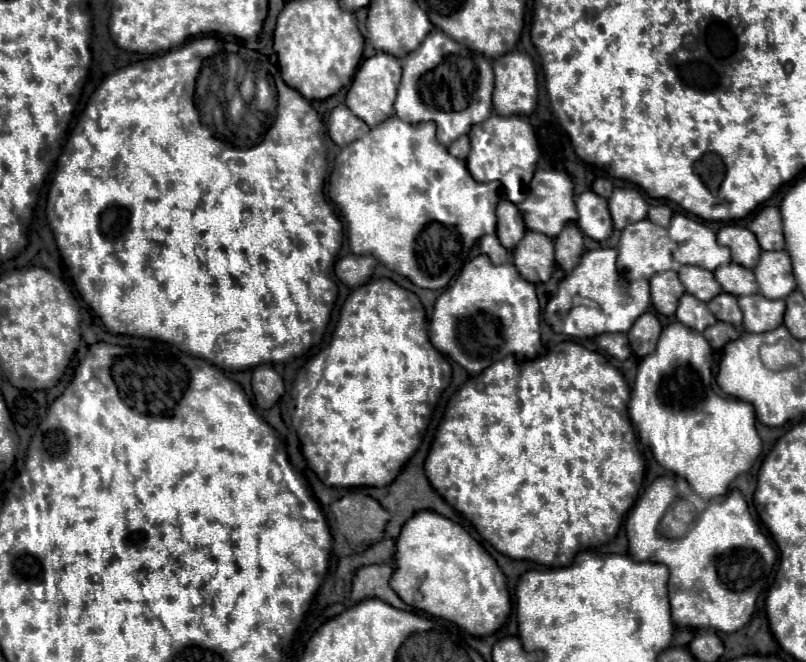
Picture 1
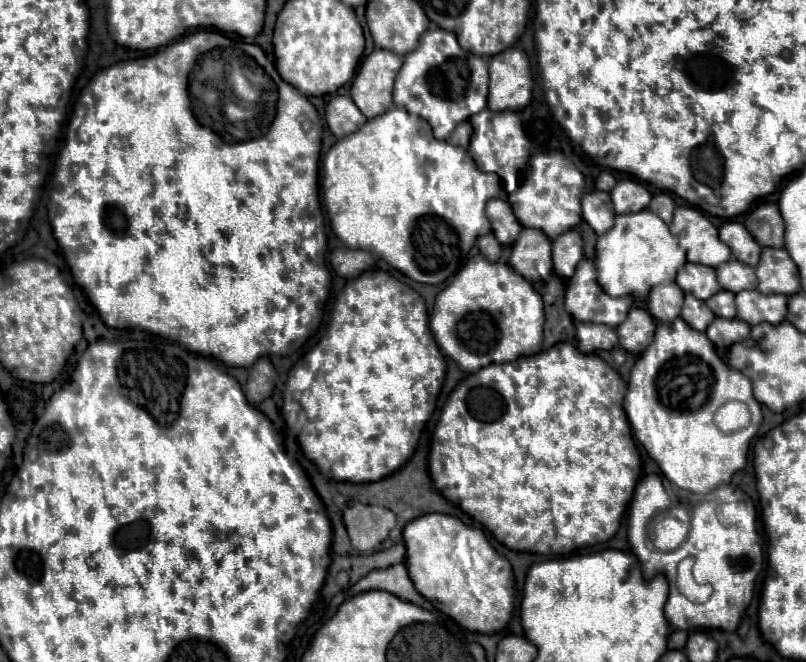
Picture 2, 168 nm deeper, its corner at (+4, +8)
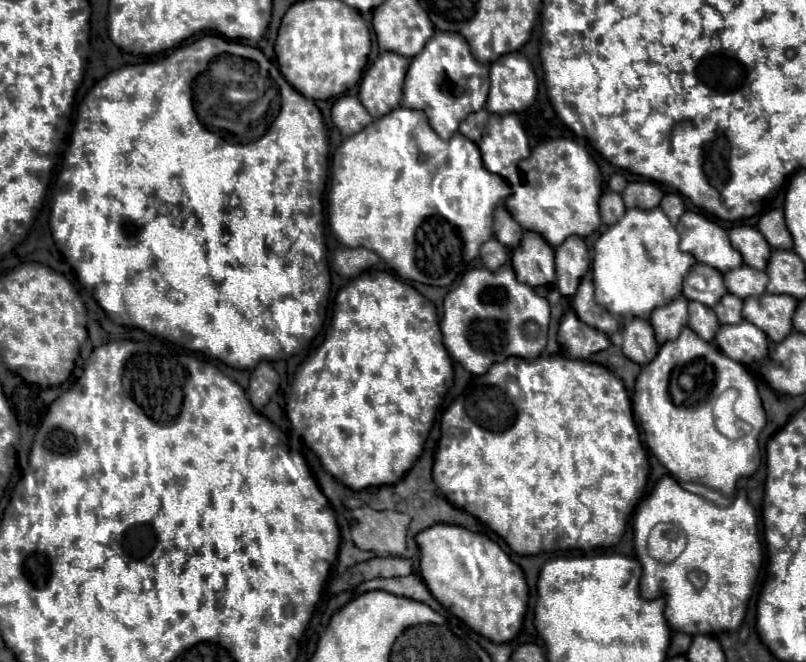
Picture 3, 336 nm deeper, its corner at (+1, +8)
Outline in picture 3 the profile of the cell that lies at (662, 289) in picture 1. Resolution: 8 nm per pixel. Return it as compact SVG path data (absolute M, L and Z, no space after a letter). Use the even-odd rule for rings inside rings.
M677 298L651 314L649 322L655 328L655 340L659 340L659 344L663 344L663 340L675 340L675 336L679 336L687 324L687 304L689 302L685 298Z

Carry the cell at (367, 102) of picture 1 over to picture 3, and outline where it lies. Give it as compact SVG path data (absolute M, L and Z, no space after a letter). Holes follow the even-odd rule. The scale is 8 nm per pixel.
M383 52L365 72L359 86L359 100L373 118L385 116L391 108L399 106L407 68L409 58L395 52Z

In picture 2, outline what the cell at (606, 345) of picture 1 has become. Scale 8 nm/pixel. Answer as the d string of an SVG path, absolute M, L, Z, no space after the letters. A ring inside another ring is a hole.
M576 324L576 338L580 352L612 350L618 344L616 330L606 324Z

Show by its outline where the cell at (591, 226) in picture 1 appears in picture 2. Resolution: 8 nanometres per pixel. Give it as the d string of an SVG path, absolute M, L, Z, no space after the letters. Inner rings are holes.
M588 192L582 196L582 218L590 224L590 228L602 236L604 232L608 232L608 228L612 228L612 220L614 220L614 208L612 208L612 200L608 192Z

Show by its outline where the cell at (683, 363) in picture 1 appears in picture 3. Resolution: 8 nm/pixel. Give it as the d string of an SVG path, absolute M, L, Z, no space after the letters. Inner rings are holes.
M683 328L681 336L673 342L665 342L659 348L659 354L653 362L643 366L637 384L635 384L635 398L633 408L639 418L639 424L645 432L647 448L657 456L657 460L679 480L679 482L701 482L709 488L715 488L723 492L725 496L731 496L737 484L737 478L751 476L761 464L761 452L759 452L759 434L765 428L765 412L761 406L761 398L757 394L757 386L753 380L753 374L739 362L731 360L715 344L705 342L699 338L691 328ZM727 388L735 388L739 392L739 398L735 402L735 414L751 424L751 432L743 438L727 438L723 436L715 424L713 424L713 404L717 400L717 394L725 392Z

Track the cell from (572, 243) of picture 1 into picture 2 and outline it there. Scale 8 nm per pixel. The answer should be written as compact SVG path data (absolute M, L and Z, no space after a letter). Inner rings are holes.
M568 230L552 240L552 260L560 278L568 280L574 274L576 264L582 260L582 238L576 230Z

